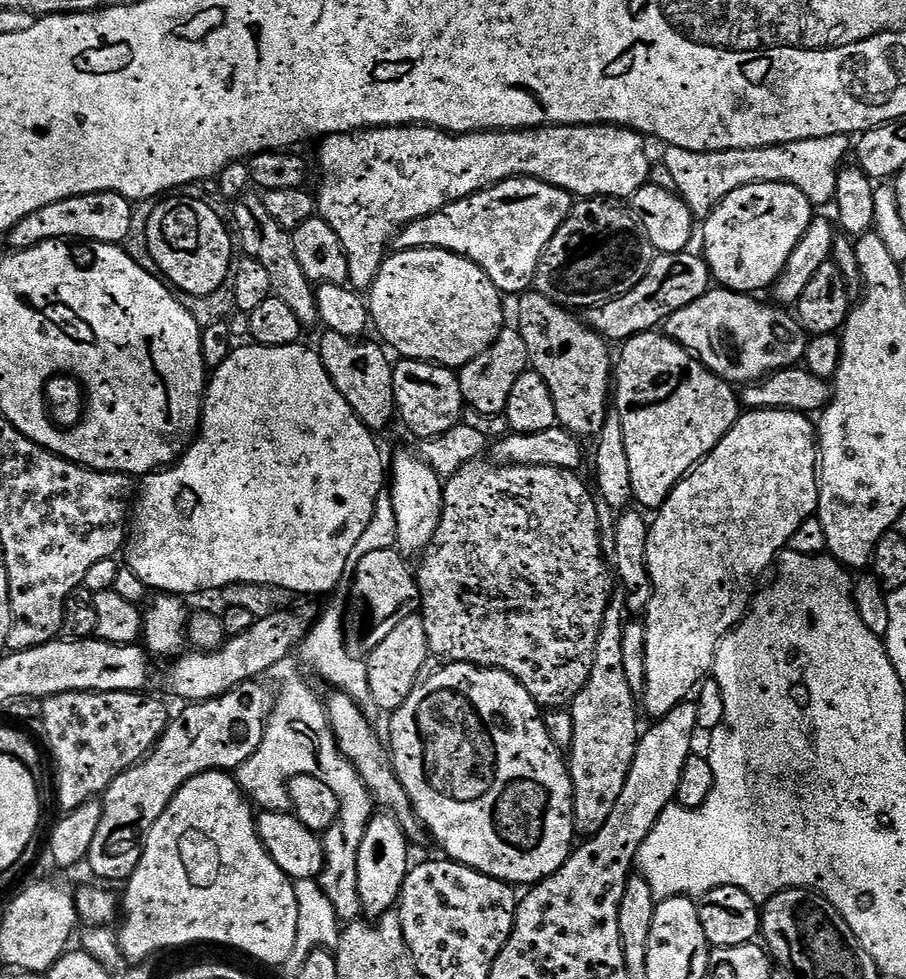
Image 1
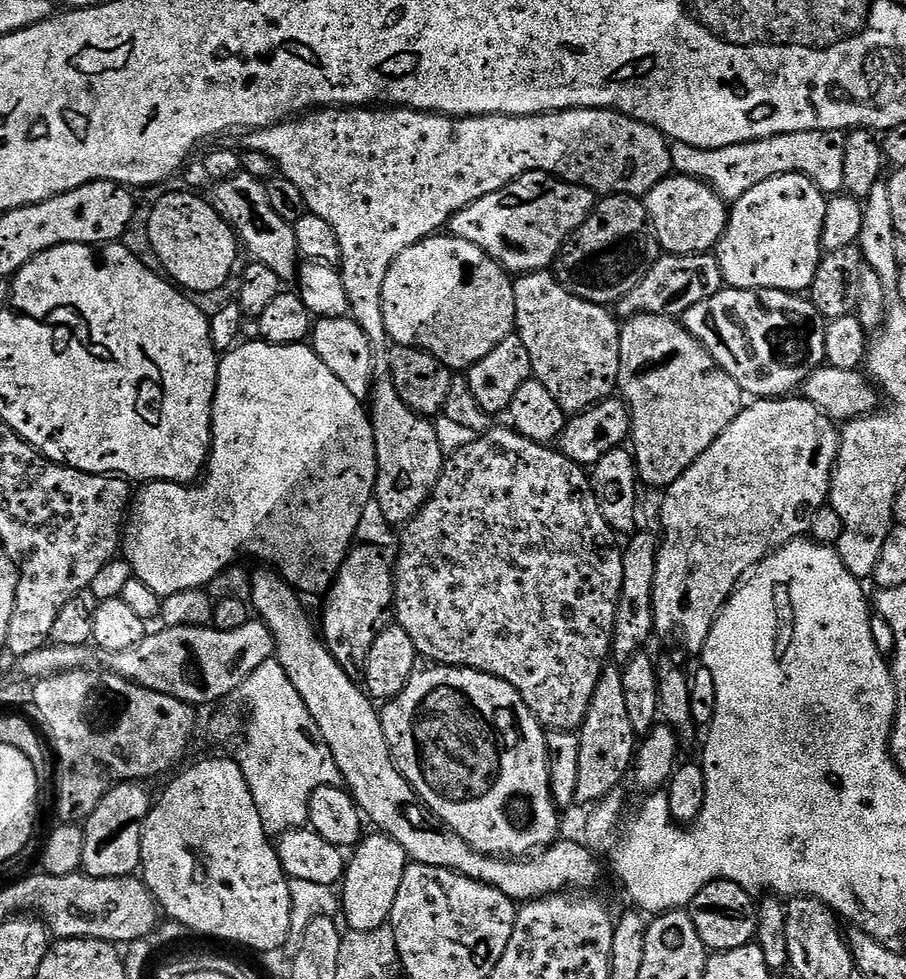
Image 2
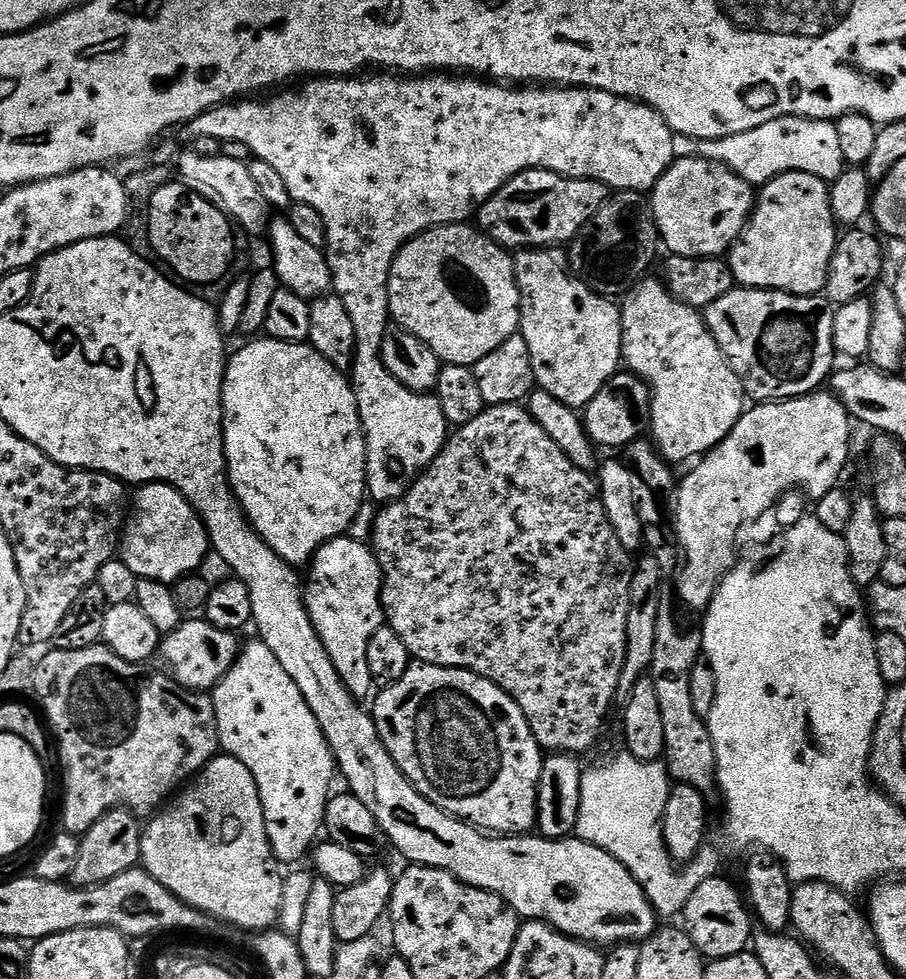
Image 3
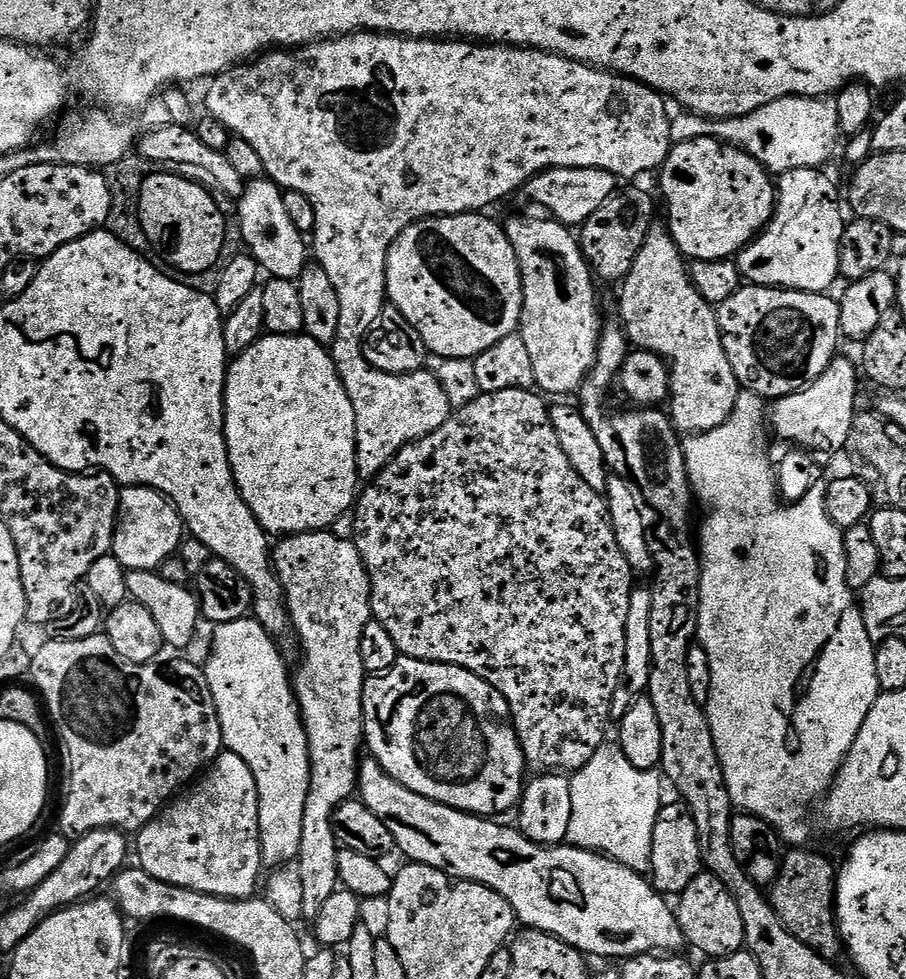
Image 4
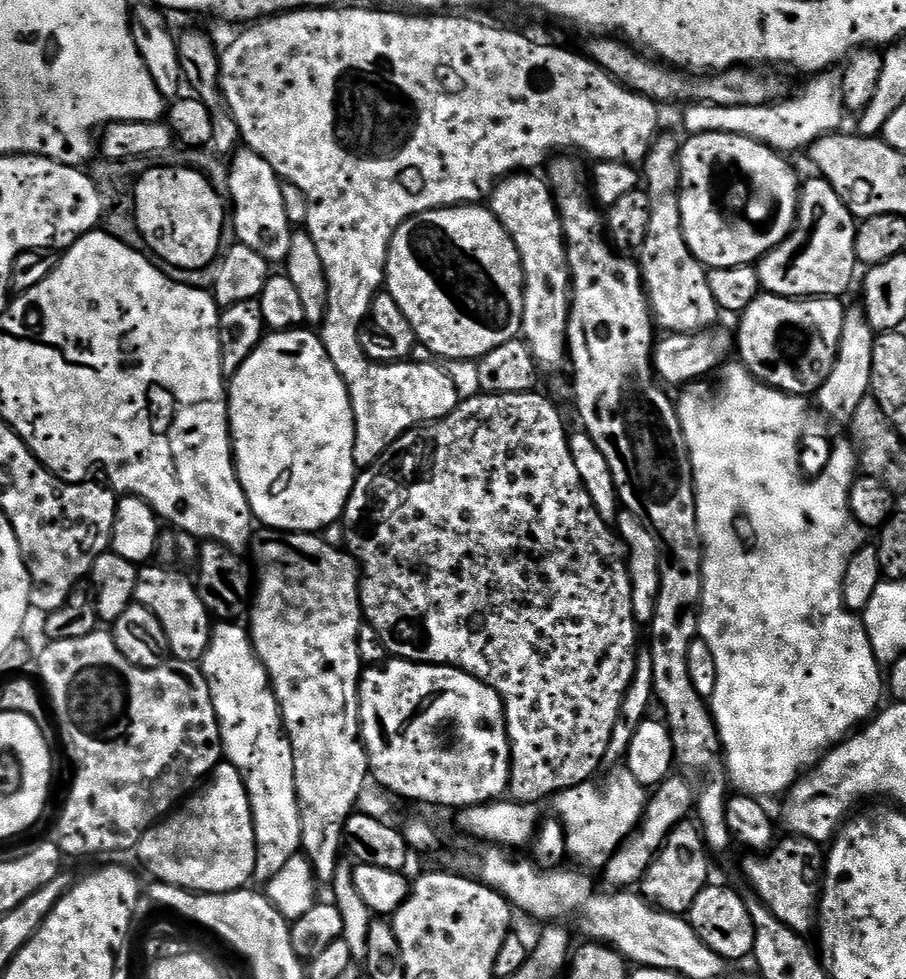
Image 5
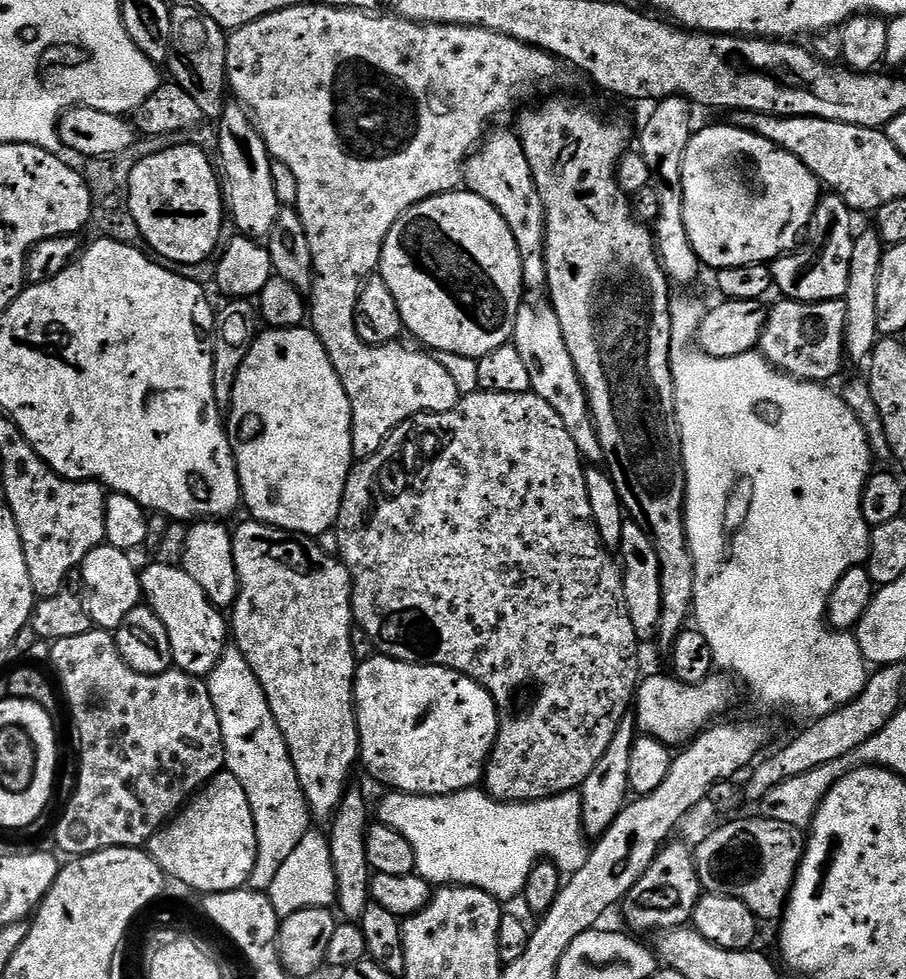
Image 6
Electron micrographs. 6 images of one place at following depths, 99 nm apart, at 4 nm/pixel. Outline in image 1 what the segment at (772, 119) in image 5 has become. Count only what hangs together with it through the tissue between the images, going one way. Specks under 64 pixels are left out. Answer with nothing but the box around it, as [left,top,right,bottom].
[664,136,850,218]

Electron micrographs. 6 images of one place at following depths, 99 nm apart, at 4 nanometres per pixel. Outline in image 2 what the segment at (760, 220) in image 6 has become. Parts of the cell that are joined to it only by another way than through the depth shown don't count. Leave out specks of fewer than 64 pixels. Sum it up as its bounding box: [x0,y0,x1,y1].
[643,174,729,256]

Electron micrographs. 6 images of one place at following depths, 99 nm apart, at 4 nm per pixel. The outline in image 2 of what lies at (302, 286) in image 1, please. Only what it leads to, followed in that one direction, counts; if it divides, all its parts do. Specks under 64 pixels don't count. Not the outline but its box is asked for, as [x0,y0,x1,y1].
[211,171,298,282]

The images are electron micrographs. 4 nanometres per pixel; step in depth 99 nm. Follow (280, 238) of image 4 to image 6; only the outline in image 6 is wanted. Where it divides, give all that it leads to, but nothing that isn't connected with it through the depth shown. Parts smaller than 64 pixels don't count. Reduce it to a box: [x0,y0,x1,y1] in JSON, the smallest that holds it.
[218,102,281,238]

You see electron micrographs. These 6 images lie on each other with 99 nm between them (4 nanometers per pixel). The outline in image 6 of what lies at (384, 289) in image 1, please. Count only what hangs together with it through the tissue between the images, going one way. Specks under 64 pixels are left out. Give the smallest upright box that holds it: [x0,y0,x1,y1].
[378,190,526,358]

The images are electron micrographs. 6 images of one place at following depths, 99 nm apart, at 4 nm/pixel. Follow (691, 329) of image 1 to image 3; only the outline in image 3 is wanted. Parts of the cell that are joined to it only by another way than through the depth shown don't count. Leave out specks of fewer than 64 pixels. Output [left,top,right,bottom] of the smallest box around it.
[702,286,838,402]

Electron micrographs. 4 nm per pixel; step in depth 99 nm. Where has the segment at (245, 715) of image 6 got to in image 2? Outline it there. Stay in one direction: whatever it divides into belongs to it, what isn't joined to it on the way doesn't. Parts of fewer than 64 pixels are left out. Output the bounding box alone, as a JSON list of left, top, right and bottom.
[238,659,341,838]

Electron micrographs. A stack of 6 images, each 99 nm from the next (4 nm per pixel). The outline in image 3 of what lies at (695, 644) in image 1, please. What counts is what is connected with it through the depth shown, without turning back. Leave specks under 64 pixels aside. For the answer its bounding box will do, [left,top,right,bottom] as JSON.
[674,390,854,609]

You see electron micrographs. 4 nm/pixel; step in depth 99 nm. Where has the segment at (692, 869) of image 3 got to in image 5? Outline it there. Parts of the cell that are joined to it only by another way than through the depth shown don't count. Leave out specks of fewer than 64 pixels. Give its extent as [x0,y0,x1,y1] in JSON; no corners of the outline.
[554,766,649,869]

